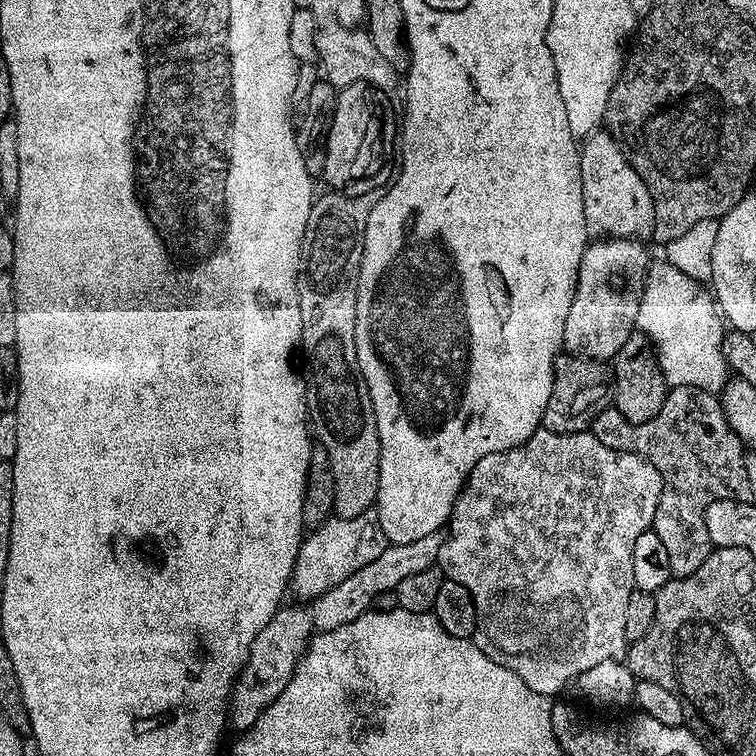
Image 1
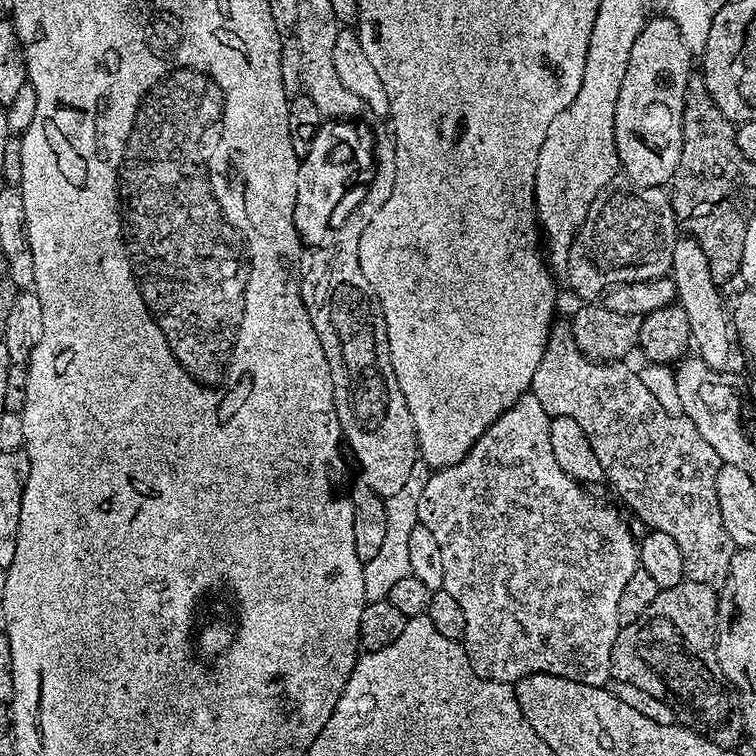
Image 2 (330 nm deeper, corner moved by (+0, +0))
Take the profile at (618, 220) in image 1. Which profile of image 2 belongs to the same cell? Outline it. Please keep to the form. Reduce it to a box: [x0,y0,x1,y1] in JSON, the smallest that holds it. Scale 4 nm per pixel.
[614,14,694,188]

